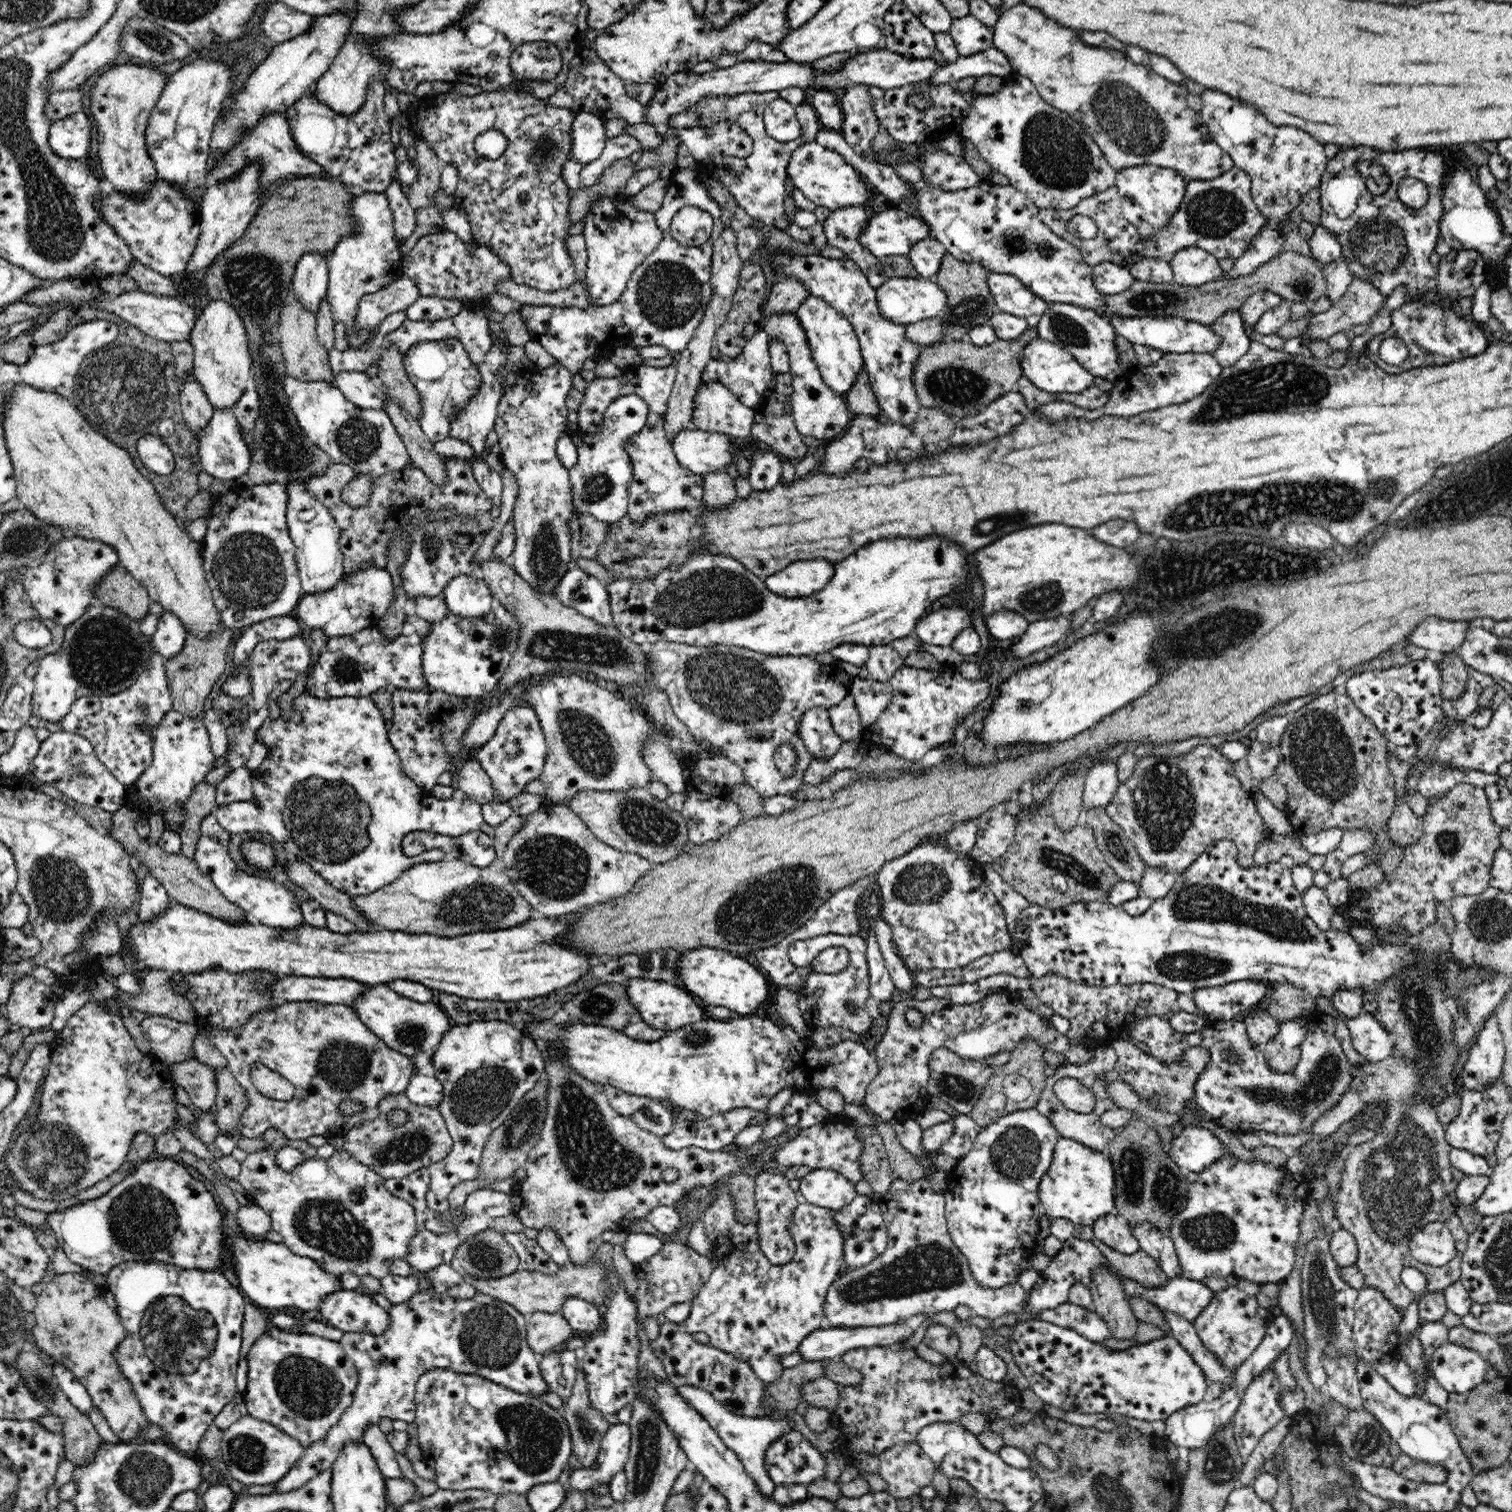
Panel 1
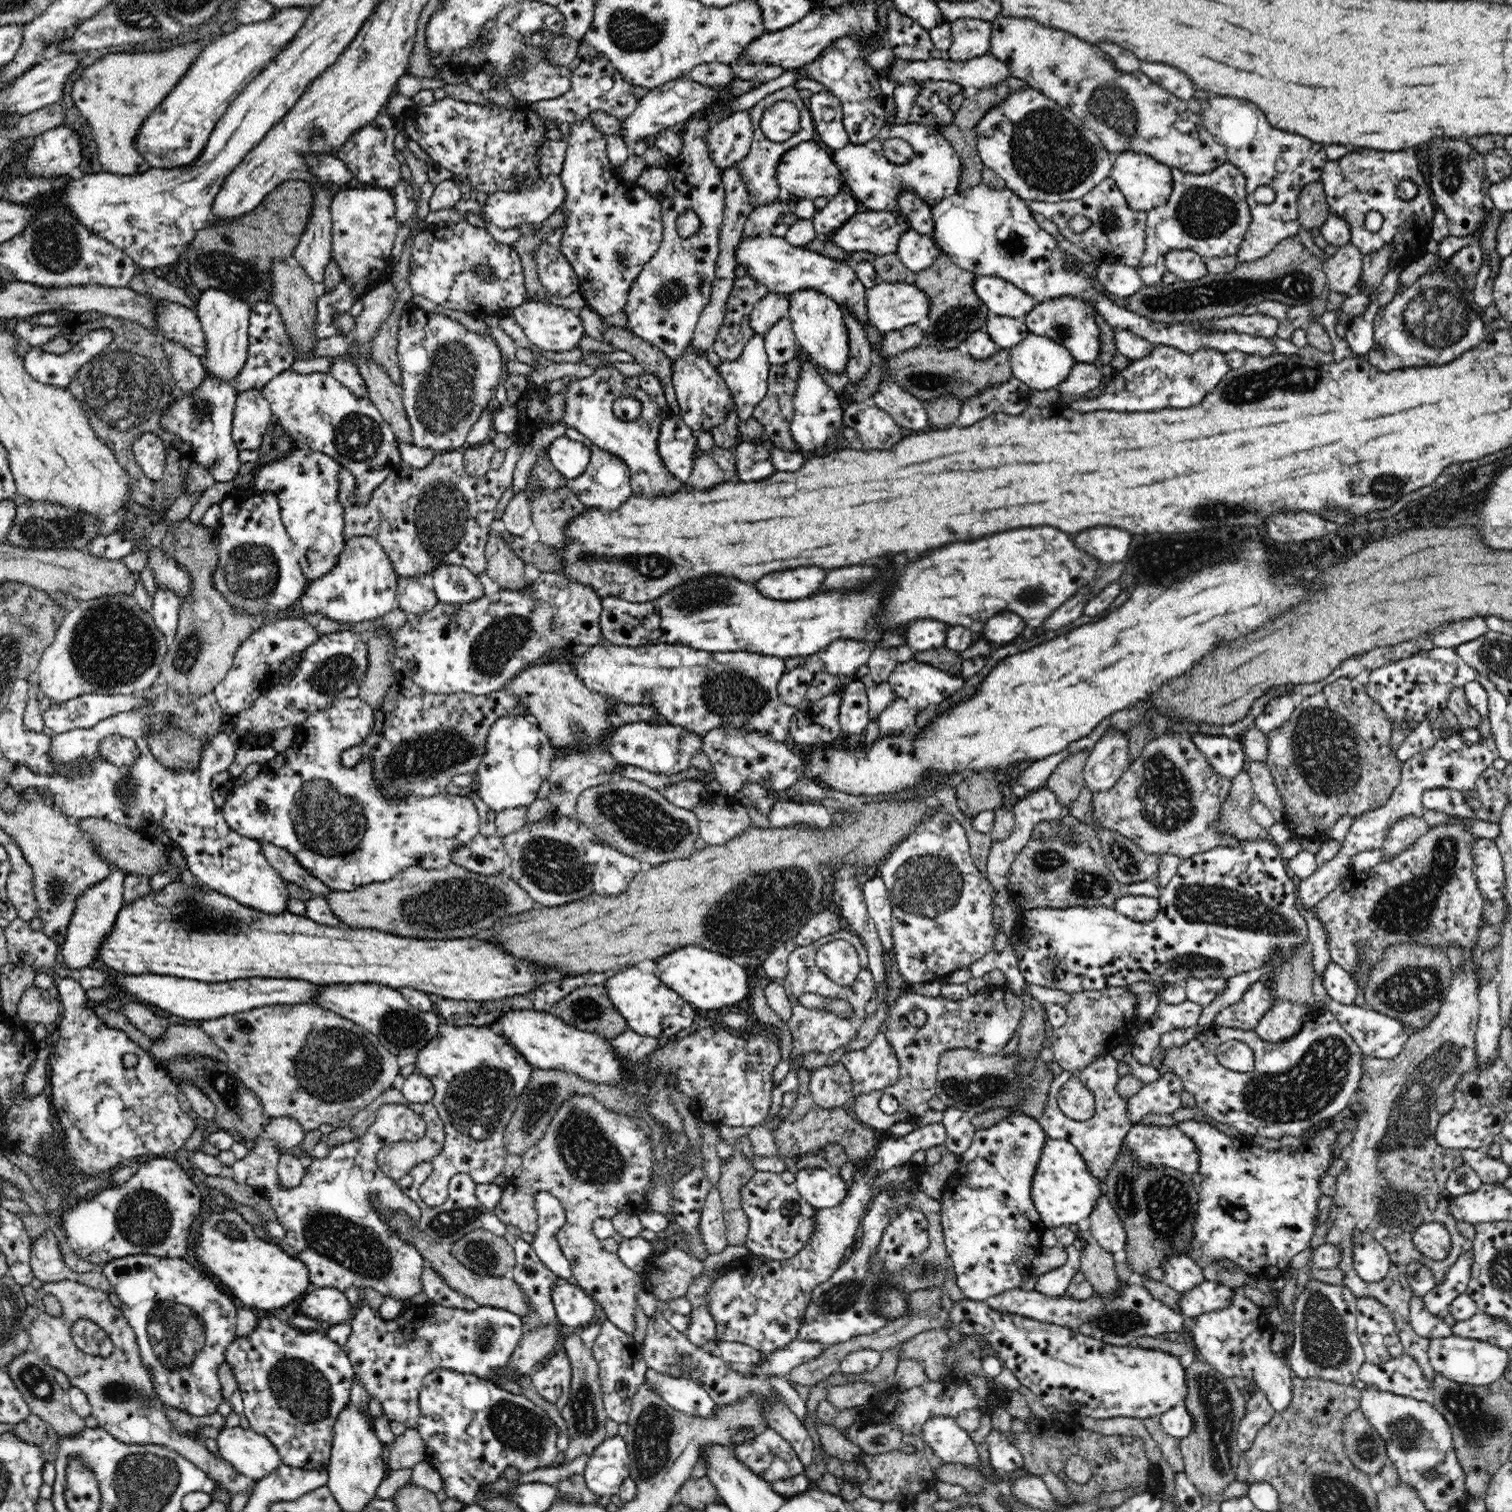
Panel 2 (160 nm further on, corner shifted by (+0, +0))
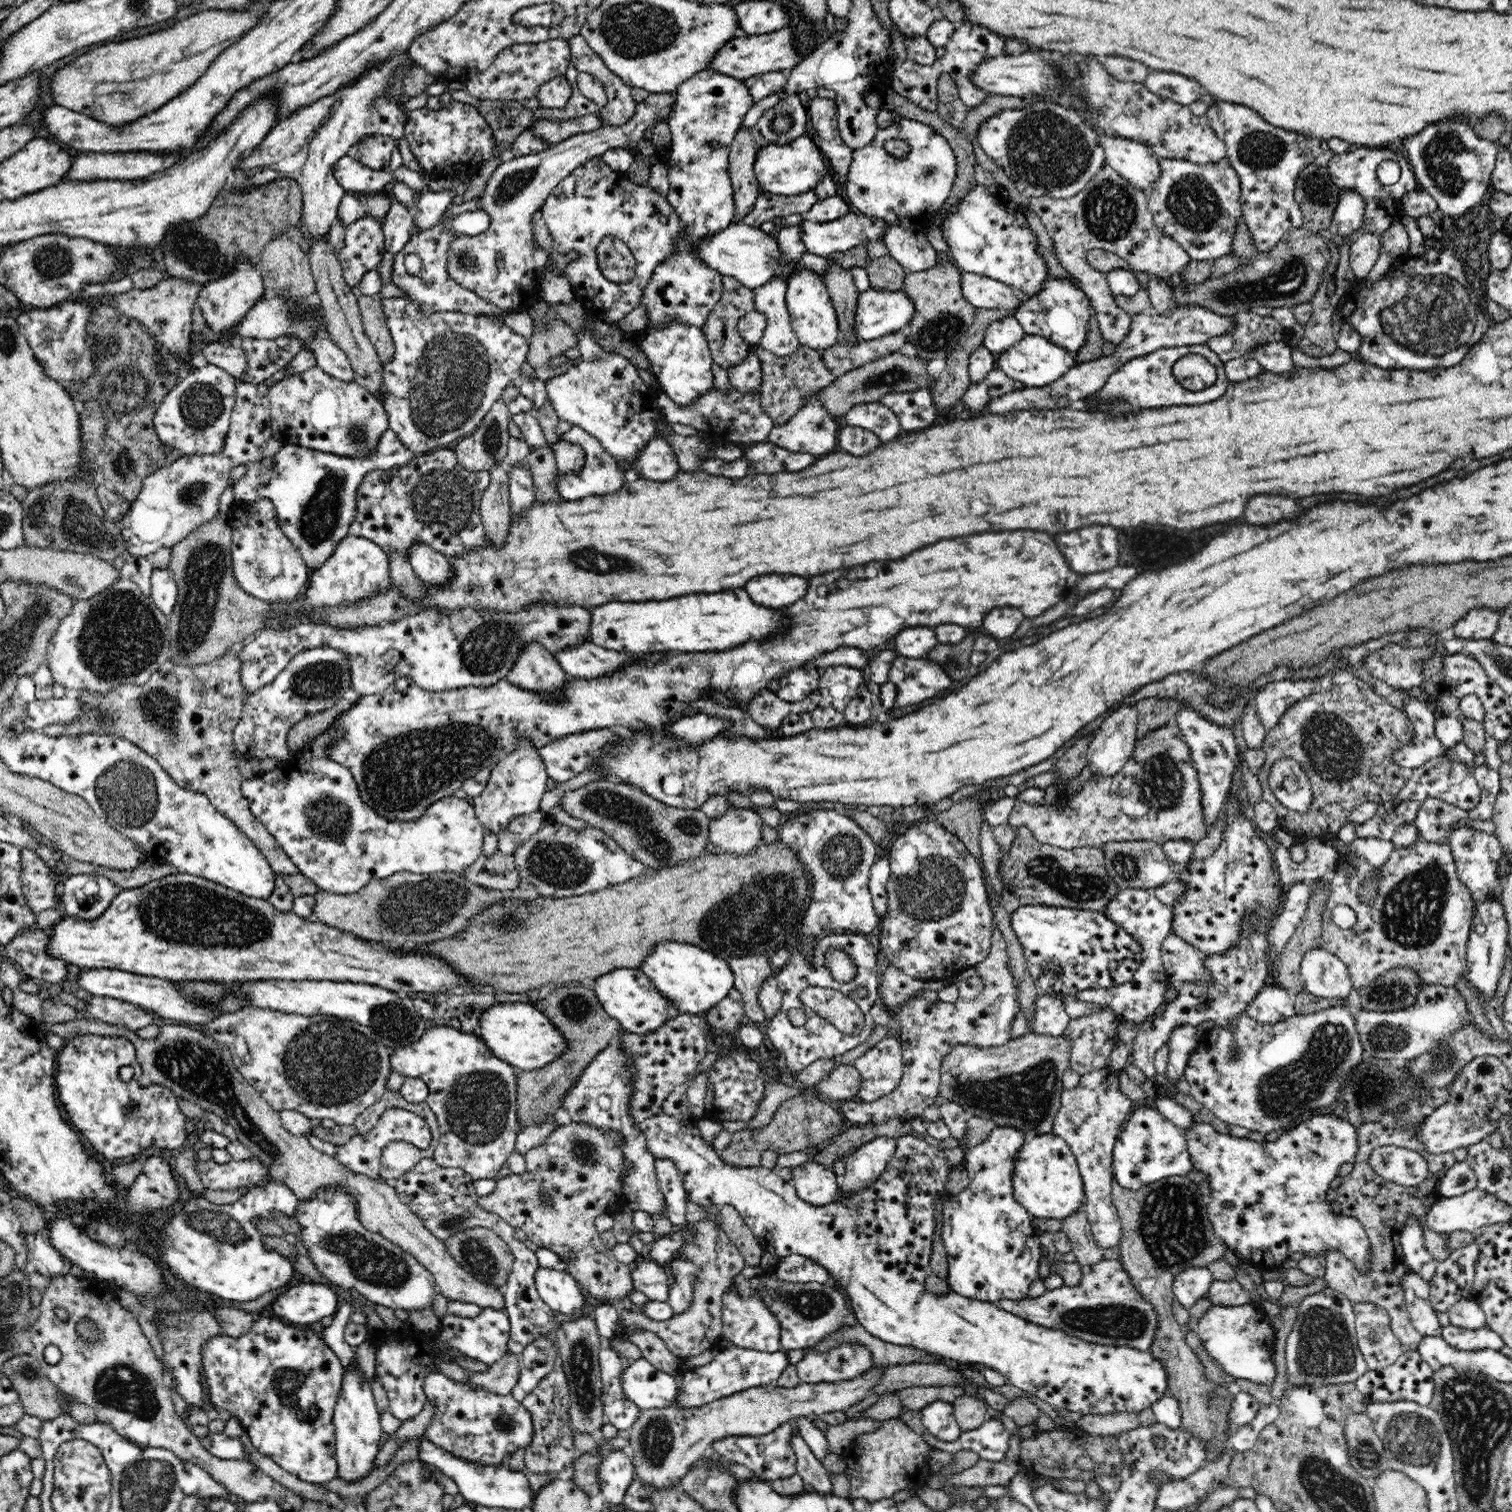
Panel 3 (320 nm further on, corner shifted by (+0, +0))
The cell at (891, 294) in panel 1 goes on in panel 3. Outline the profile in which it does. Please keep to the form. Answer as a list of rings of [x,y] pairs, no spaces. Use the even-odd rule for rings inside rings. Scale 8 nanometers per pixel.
[[[870,287],[859,292],[856,305],[855,332],[862,341],[896,333],[910,324],[914,303],[903,290],[876,290]]]

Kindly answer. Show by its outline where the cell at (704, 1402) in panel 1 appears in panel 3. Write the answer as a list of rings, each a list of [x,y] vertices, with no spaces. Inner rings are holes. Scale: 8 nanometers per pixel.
[[[643,1357],[622,1372],[622,1390],[640,1411],[677,1406],[678,1376],[658,1371]]]

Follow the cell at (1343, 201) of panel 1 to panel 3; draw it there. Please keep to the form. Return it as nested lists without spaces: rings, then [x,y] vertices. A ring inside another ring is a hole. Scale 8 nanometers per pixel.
[[[1352,147],[1352,149],[1341,154],[1335,154],[1330,158],[1327,164],[1328,173],[1332,177],[1332,183],[1340,187],[1340,192],[1346,189],[1356,189],[1364,201],[1364,220],[1363,232],[1370,232],[1374,235],[1381,235],[1390,228],[1392,223],[1400,222],[1400,212],[1404,212],[1401,198],[1410,191],[1415,191],[1418,186],[1415,174],[1409,160],[1403,151],[1399,148],[1370,148],[1370,147]],[[1384,160],[1393,160],[1401,168],[1400,180],[1396,184],[1384,185],[1376,177],[1376,169],[1380,162]]]

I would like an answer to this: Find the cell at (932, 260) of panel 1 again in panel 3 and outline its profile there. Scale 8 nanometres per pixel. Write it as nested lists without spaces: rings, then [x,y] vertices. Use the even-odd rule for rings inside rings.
[[[888,225],[883,230],[882,240],[892,255],[907,272],[920,272],[937,265],[938,252],[926,239],[923,231],[904,230]]]

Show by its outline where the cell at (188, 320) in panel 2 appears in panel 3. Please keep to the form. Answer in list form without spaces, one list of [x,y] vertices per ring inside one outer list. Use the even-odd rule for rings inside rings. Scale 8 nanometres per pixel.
[[[211,341],[202,350],[208,364],[227,371],[235,380],[240,379],[248,367],[248,358],[239,345],[223,345]]]

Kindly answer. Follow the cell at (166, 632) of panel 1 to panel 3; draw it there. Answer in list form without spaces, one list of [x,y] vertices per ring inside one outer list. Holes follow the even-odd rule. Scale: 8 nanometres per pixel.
[[[154,567],[151,572],[151,597],[154,599],[156,608],[160,609],[169,618],[169,621],[178,594],[177,582],[173,576],[174,573],[172,573],[172,569],[169,567]]]

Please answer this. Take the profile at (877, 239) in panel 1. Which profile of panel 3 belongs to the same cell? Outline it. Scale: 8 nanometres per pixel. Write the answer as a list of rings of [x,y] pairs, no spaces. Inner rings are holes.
[[[850,210],[846,216],[832,222],[799,222],[802,242],[810,254],[830,257],[834,252],[850,250],[852,247],[872,239],[880,238],[883,230],[892,225],[882,218],[872,218]]]

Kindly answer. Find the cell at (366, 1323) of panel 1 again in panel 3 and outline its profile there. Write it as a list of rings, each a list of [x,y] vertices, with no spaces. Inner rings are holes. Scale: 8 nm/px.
[[[300,1283],[278,1295],[267,1309],[284,1322],[316,1328],[322,1318],[336,1314],[337,1291],[322,1283]]]

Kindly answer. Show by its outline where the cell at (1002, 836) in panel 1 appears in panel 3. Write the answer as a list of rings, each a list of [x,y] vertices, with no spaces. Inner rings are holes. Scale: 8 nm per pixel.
[[[1172,722],[1151,730],[1144,738],[1137,739],[1133,755],[1112,776],[1094,773],[1074,796],[1061,795],[1052,805],[1032,805],[1016,800],[1007,823],[1013,830],[1026,826],[1035,840],[1060,849],[1073,850],[1084,846],[1101,849],[1113,841],[1150,840],[1163,845],[1168,840],[1201,842],[1208,834],[1203,812],[1203,794],[1189,746],[1183,739],[1180,727]]]

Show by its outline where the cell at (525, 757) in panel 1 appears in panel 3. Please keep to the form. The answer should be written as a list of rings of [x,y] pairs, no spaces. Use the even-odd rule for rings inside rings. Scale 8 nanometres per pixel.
[[[520,736],[516,742],[516,748],[498,760],[490,769],[488,782],[482,794],[470,800],[486,833],[498,836],[511,824],[512,819],[540,810],[539,806],[546,792],[549,776],[543,758],[537,750],[538,748],[529,738]]]

